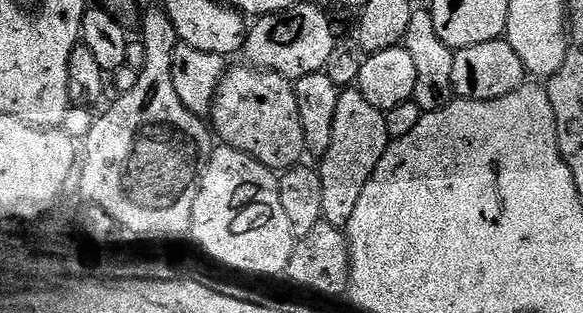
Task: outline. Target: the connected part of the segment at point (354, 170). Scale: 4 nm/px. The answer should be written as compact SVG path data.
M357 88L343 89L338 95L336 120L332 120L332 144L328 144L328 152L320 158L320 173L324 184L322 217L328 224L344 228L348 220L352 220L352 211L364 193L364 184L372 180L372 172L376 172L376 164L380 164L391 141L385 113L372 108L372 104L364 100Z

